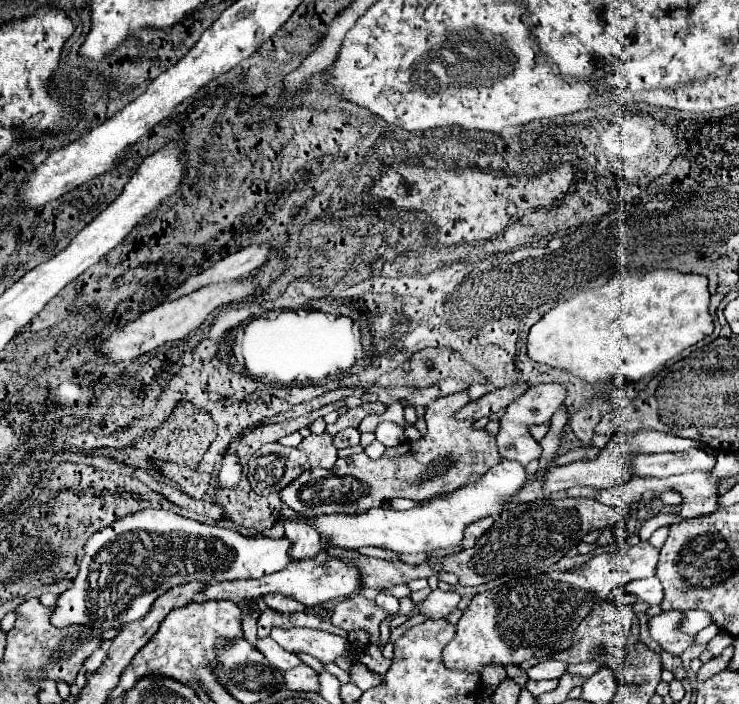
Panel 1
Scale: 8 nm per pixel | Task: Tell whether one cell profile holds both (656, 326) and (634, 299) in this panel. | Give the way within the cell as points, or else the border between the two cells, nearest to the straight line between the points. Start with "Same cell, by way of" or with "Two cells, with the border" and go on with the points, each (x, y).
Same cell, by way of (645, 312)

